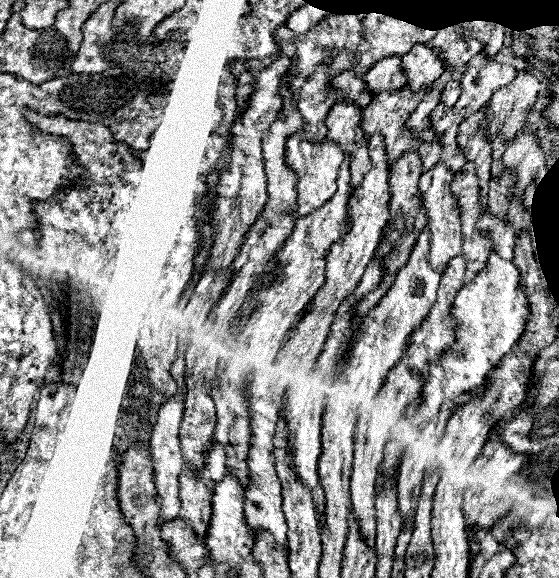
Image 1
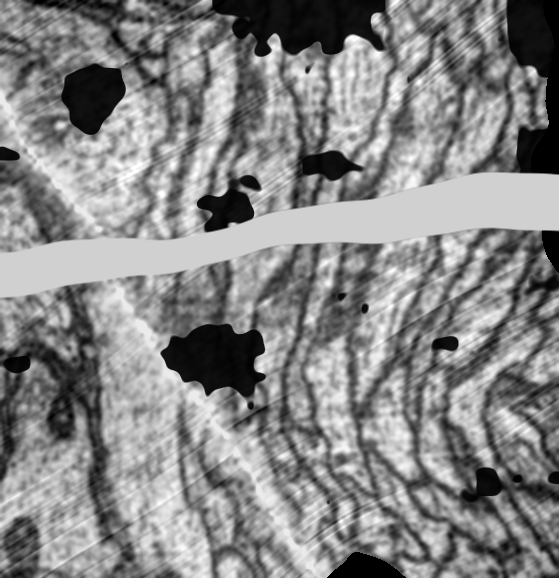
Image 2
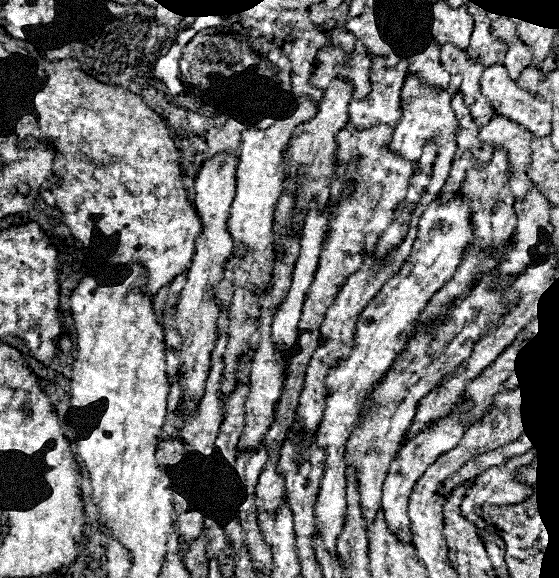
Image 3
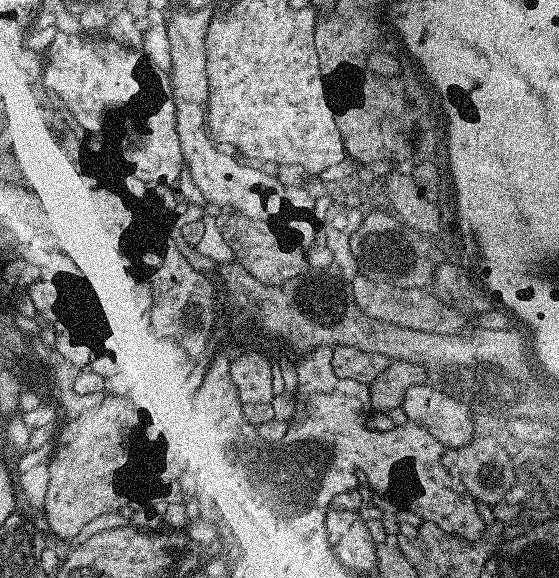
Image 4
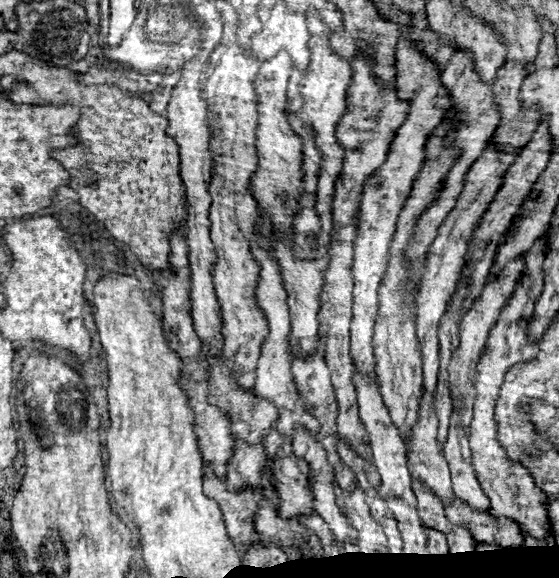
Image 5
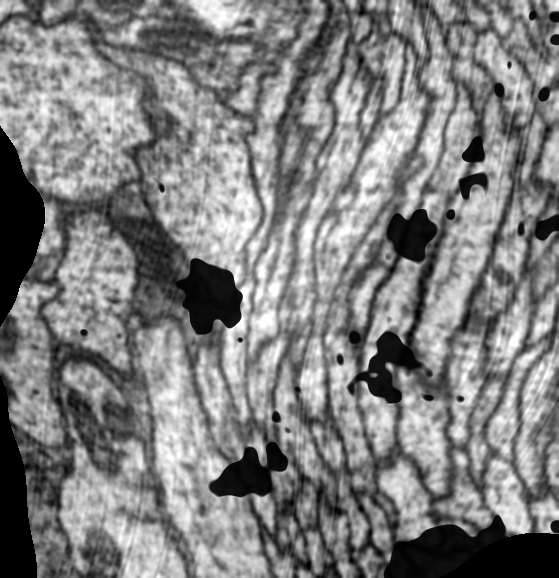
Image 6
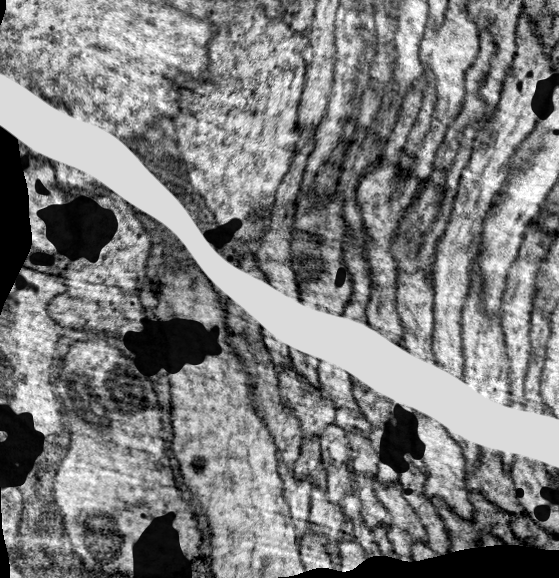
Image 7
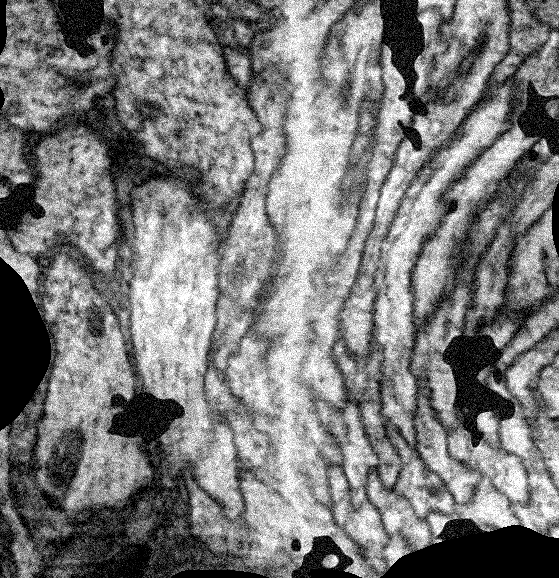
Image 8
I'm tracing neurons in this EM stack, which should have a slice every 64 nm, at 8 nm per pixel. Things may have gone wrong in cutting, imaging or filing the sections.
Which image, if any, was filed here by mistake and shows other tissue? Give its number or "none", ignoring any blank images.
4

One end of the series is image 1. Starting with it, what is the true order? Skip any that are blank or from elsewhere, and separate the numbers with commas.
1, 6, 7, 5, 2, 8, 3

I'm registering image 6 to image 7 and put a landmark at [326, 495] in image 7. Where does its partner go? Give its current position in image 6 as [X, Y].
[307, 555]

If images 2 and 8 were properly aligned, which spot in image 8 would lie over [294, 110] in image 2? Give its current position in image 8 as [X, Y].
[383, 99]

